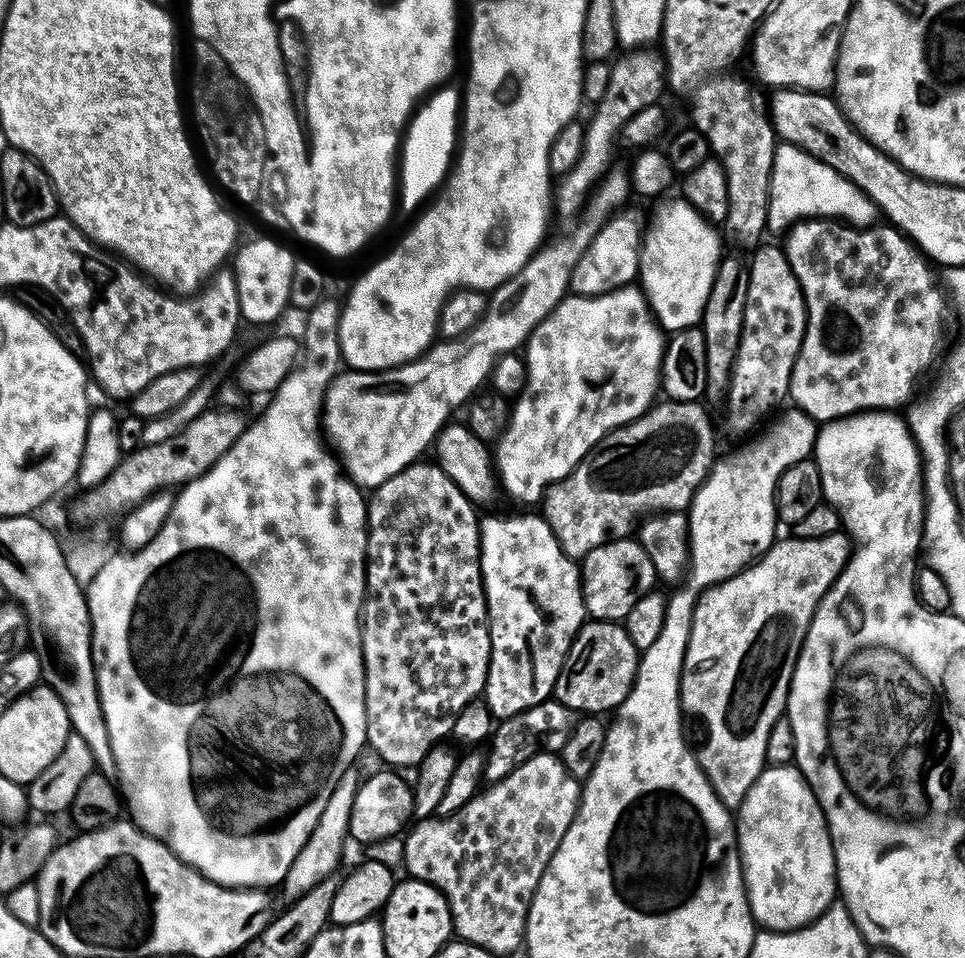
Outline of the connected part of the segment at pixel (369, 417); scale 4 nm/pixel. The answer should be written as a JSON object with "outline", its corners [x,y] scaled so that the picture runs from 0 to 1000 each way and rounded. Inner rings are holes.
{"outline":[[[633,178],[626,186],[621,198],[612,206],[603,225],[605,234],[594,242],[593,251],[582,252],[577,259],[565,258],[556,263],[533,291],[525,292],[522,297],[509,306],[506,325],[502,327],[501,334],[484,351],[475,355],[453,358],[445,363],[434,376],[428,376],[417,384],[407,384],[405,388],[358,387],[349,392],[347,399],[340,404],[340,414],[336,418],[334,443],[342,459],[342,454],[344,454],[344,459],[348,462],[347,471],[354,477],[354,484],[360,496],[372,505],[374,510],[392,510],[400,503],[404,503],[404,499],[417,495],[417,491],[426,489],[432,483],[438,477],[435,475],[442,468],[445,471],[451,465],[452,456],[464,446],[472,435],[468,433],[472,432],[473,426],[480,427],[507,400],[507,390],[513,388],[514,379],[518,377],[518,373],[538,368],[551,354],[559,338],[590,308],[593,287],[599,273],[607,266],[609,258],[626,239],[626,235],[646,218],[642,216],[651,208],[656,208],[657,197],[652,181],[638,178]],[[493,372],[502,372],[503,389],[501,382],[493,380]]]}

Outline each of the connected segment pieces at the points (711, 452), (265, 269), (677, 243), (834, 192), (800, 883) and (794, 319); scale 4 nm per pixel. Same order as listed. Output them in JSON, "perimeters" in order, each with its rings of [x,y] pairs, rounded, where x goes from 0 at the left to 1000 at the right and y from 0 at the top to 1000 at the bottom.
{"perimeters":[[[[707,422],[704,423],[703,429],[703,443],[696,444],[686,455],[680,455],[660,468],[634,468],[631,472],[623,471],[606,480],[604,484],[600,484],[581,505],[576,505],[568,511],[562,526],[562,538],[574,553],[591,584],[604,587],[625,568],[652,563],[661,544],[673,537],[705,537],[716,531],[722,514],[733,503],[734,496],[738,494],[738,486],[744,479],[742,455],[738,452],[737,436],[724,423]]],[[[265,251],[248,260],[242,284],[249,300],[249,329],[261,338],[282,338],[303,315],[309,267],[286,251]]],[[[704,212],[692,213],[681,223],[676,240],[673,244],[670,241],[666,252],[663,270],[665,304],[672,311],[677,330],[692,349],[710,347],[728,335],[748,275],[743,239],[716,213]]],[[[809,149],[805,153],[800,178],[800,210],[796,220],[797,243],[812,244],[834,230],[847,228],[878,232],[895,240],[909,233],[908,225],[908,212],[888,192],[822,150]]],[[[824,800],[815,802],[793,801],[785,816],[776,825],[771,833],[771,840],[765,844],[765,876],[767,878],[767,899],[771,901],[771,924],[775,926],[775,941],[779,946],[779,957],[783,959],[789,970],[797,973],[828,973],[839,965],[845,965],[850,957],[858,953],[859,948],[868,939],[868,911],[866,908],[866,892],[862,882],[862,865],[858,863],[858,855],[854,853],[854,842],[841,827],[841,822],[829,808]]],[[[789,258],[783,269],[777,276],[775,294],[775,314],[771,329],[771,348],[767,358],[767,368],[763,375],[763,385],[759,387],[759,400],[754,402],[754,447],[763,455],[774,451],[782,452],[788,442],[807,424],[818,416],[821,408],[821,391],[829,374],[833,360],[833,350],[837,343],[837,316],[833,313],[833,304],[817,272],[817,264],[811,258]]]]}

